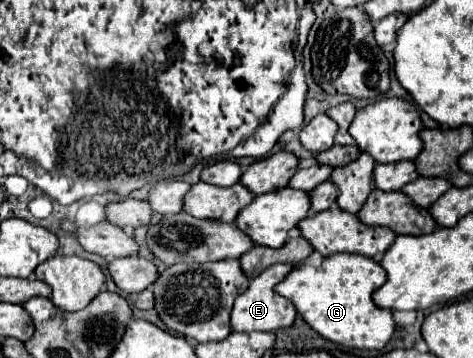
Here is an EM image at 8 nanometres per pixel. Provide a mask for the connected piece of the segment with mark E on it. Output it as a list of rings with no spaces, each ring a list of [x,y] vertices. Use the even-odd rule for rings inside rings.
[[[279,263],[279,265],[271,265],[267,271],[251,279],[249,289],[243,295],[239,295],[239,299],[235,299],[235,305],[231,311],[231,331],[251,333],[251,331],[277,331],[281,327],[291,327],[297,311],[291,301],[283,299],[281,295],[275,295],[275,289],[273,289],[291,269],[293,265]]]

